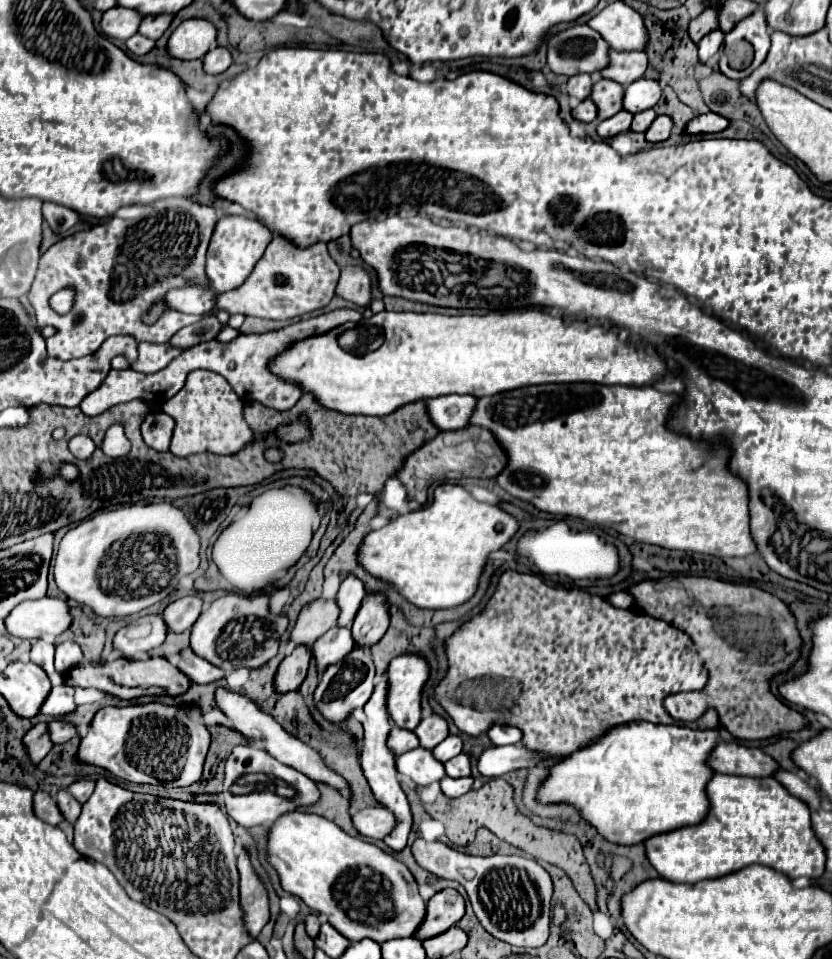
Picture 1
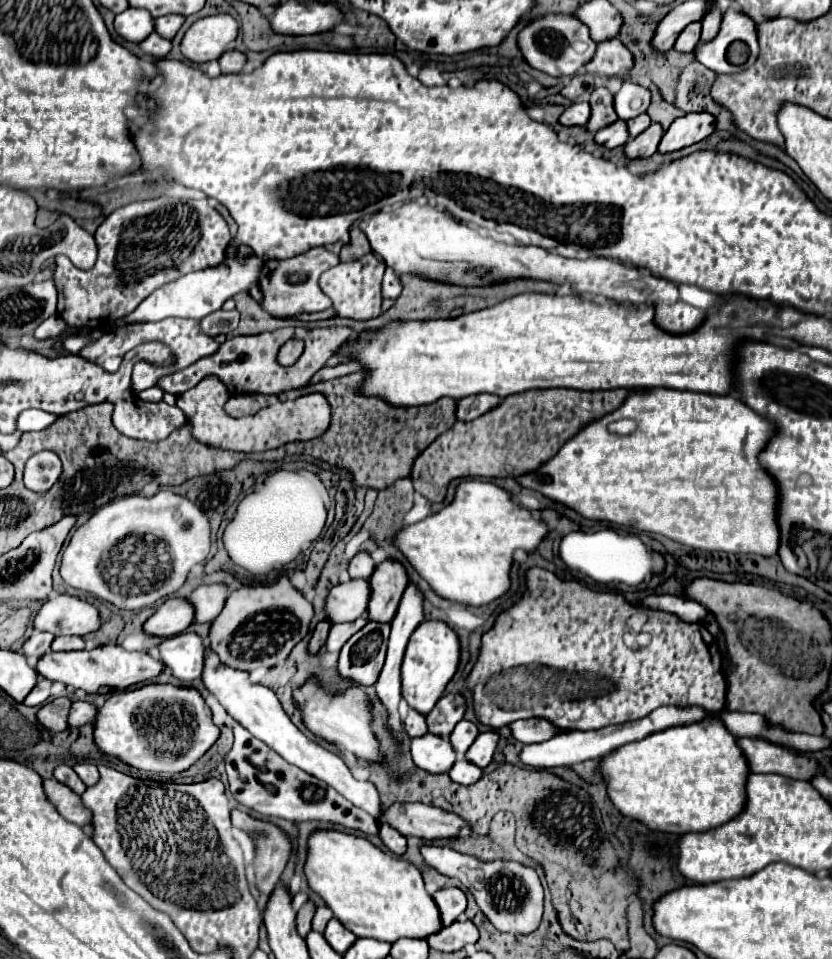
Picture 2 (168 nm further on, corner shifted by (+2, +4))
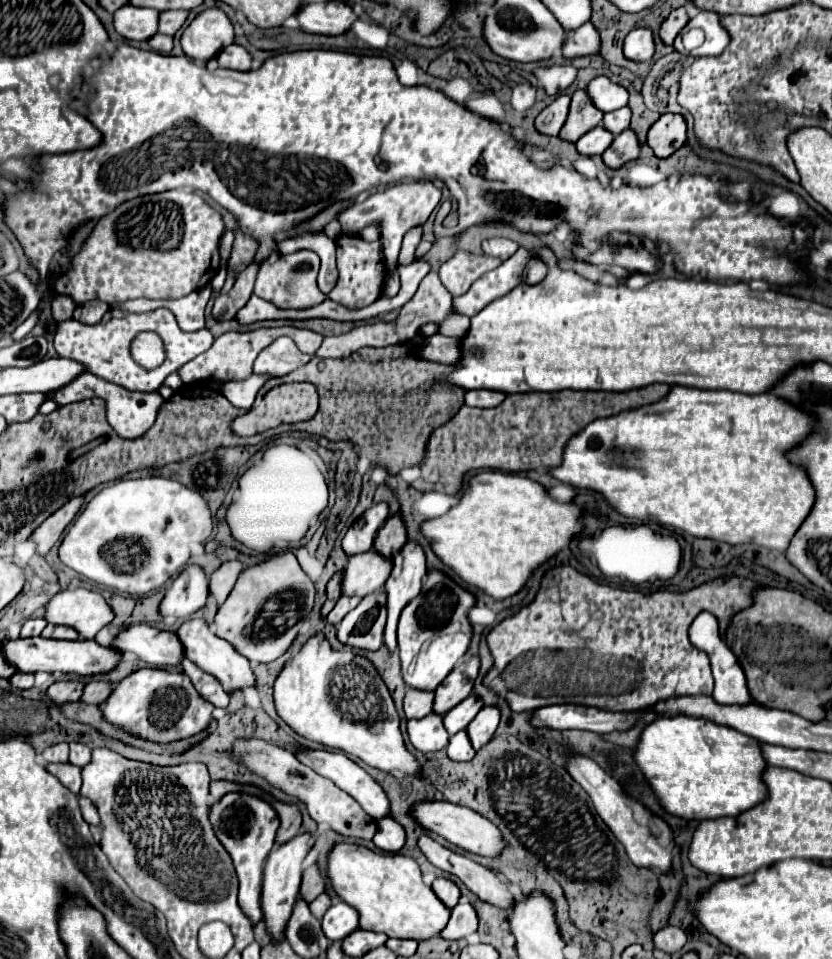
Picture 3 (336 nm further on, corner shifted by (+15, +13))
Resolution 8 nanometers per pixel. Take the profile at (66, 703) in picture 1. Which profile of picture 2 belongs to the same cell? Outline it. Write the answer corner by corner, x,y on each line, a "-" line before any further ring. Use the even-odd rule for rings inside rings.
38,678
34,690
26,696
24,704
26,704
26,706
38,706
38,704
44,704
44,702
48,700
48,696
50,696
50,686
52,686
50,680
46,680
46,678

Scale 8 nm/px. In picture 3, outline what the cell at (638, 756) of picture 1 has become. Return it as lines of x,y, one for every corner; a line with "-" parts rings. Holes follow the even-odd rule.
659,717
643,727
641,737
633,747
633,759
643,773
643,779
651,785
659,805
669,815
703,821
717,819
723,815
739,815
765,799
765,785
761,781
765,761
759,749
761,743
751,737
745,737
743,733
739,735
735,733
735,729
729,727
721,727
693,717

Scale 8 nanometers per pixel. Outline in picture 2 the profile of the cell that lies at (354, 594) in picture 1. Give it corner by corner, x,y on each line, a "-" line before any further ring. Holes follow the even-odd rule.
362,550
350,560
348,572
352,578
370,578
374,568
376,568
376,562
372,560
372,556
366,550

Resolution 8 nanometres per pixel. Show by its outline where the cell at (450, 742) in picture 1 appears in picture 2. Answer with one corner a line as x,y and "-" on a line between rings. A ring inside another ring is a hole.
460,720
454,728
454,732
450,734
450,742
454,746
454,750
458,752
458,756
462,758
464,752
472,746
472,742
476,740
478,736
478,726
470,720

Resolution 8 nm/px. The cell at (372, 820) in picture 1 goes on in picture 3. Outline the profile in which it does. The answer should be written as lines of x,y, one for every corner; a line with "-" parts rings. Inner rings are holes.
421,801
421,803
415,803
409,809
409,815
423,829
427,829
435,835
441,835
443,839
447,839
449,843
453,843
453,845
457,845
465,851
471,851
471,853
477,853
477,855
499,855
501,853
501,833
499,833
499,829
489,819
481,817
479,813
475,813
467,807
461,807
461,805
455,805
455,803
445,803
445,801

